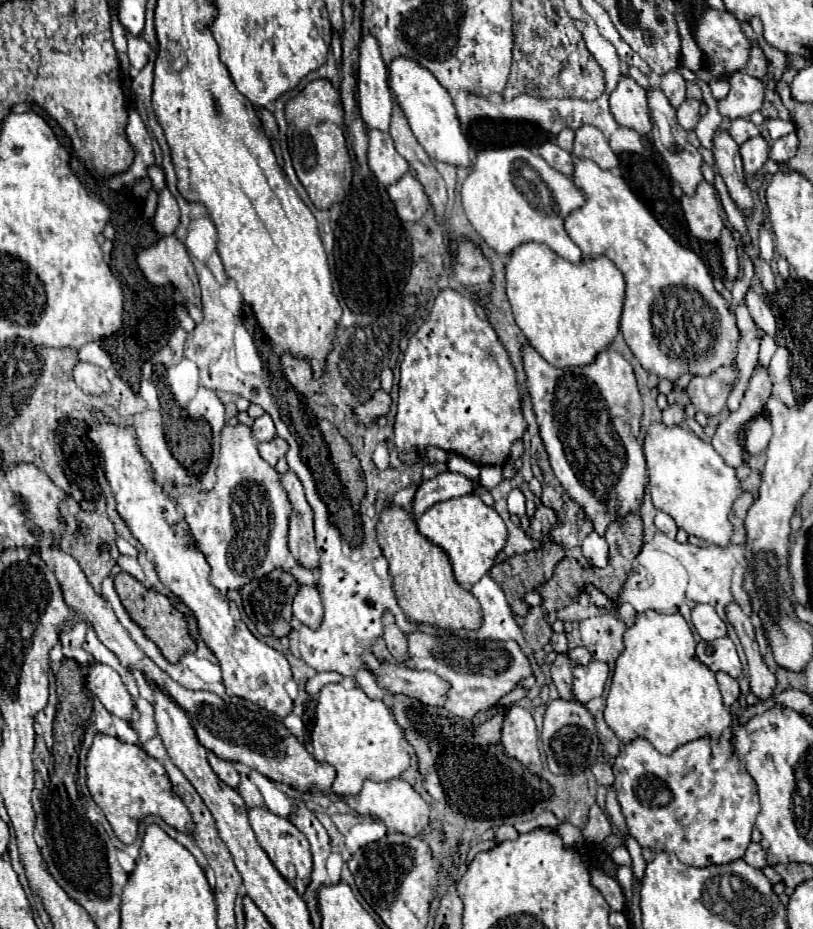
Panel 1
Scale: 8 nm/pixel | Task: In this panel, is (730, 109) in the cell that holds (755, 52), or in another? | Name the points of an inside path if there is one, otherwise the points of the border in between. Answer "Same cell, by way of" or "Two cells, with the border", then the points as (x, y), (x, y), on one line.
Two cells, with the border (740, 71), (748, 74), (748, 76), (753, 76), (758, 80), (763, 80)

